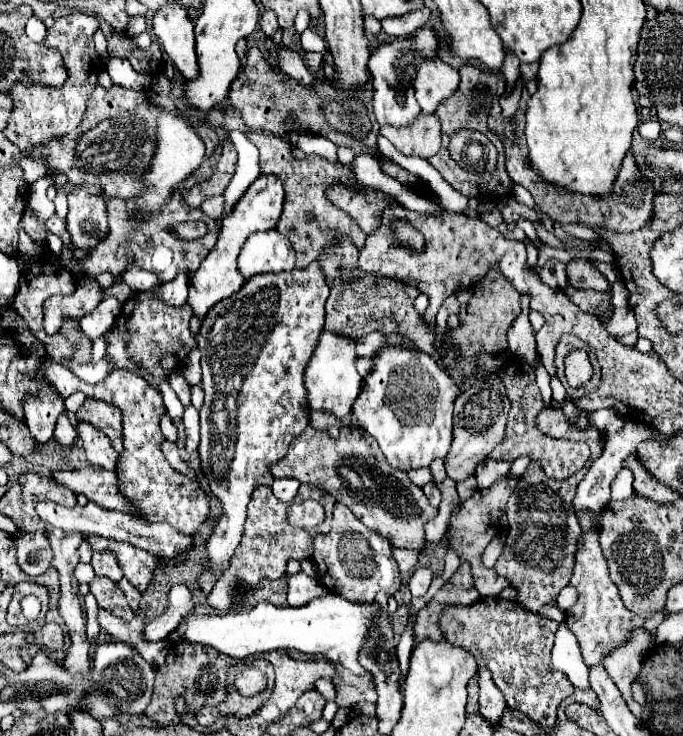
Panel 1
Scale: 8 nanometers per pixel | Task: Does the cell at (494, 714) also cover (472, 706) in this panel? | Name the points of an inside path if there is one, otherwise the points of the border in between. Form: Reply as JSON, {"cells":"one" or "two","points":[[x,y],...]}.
{"cells":"two","points":[[478,675],[480,686],[479,704],[481,715]]}

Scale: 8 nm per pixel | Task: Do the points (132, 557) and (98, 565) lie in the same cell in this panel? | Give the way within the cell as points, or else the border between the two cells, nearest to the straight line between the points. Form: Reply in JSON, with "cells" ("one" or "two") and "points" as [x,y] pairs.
{"cells":"two","points":[[94,551],[112,550],[115,552],[124,577]]}

